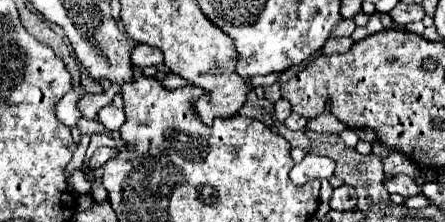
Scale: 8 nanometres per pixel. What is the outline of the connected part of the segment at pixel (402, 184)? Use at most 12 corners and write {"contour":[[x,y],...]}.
{"contour":[[405,174],[385,176],[385,188],[403,198],[419,194],[419,186]]}

